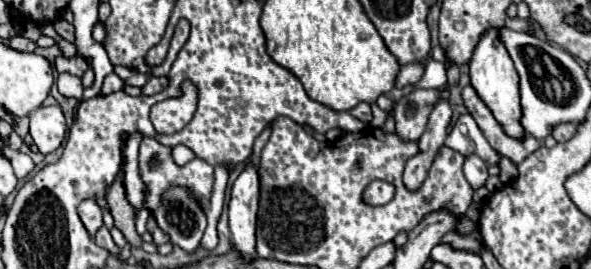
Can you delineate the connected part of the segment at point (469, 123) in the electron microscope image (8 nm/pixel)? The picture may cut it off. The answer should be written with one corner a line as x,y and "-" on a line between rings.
461,114
455,120
455,124
445,140
445,146
457,150
463,156
477,154
487,164
499,164
499,158
501,158
501,154
491,148
491,144
487,142
485,134
481,132
481,128
477,126
477,122
471,114

